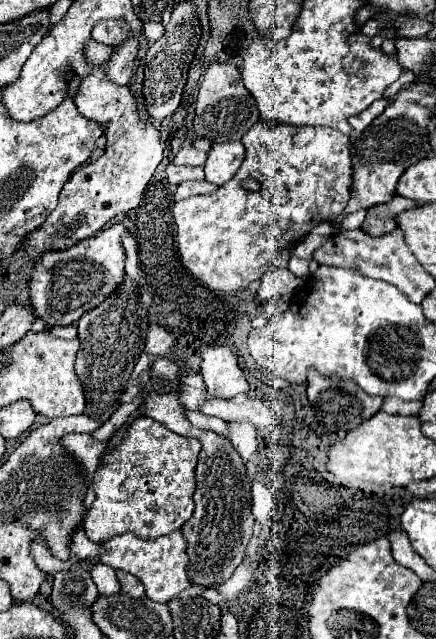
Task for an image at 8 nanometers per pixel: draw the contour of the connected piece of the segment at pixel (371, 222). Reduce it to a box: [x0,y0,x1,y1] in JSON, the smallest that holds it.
[363,196,417,236]

